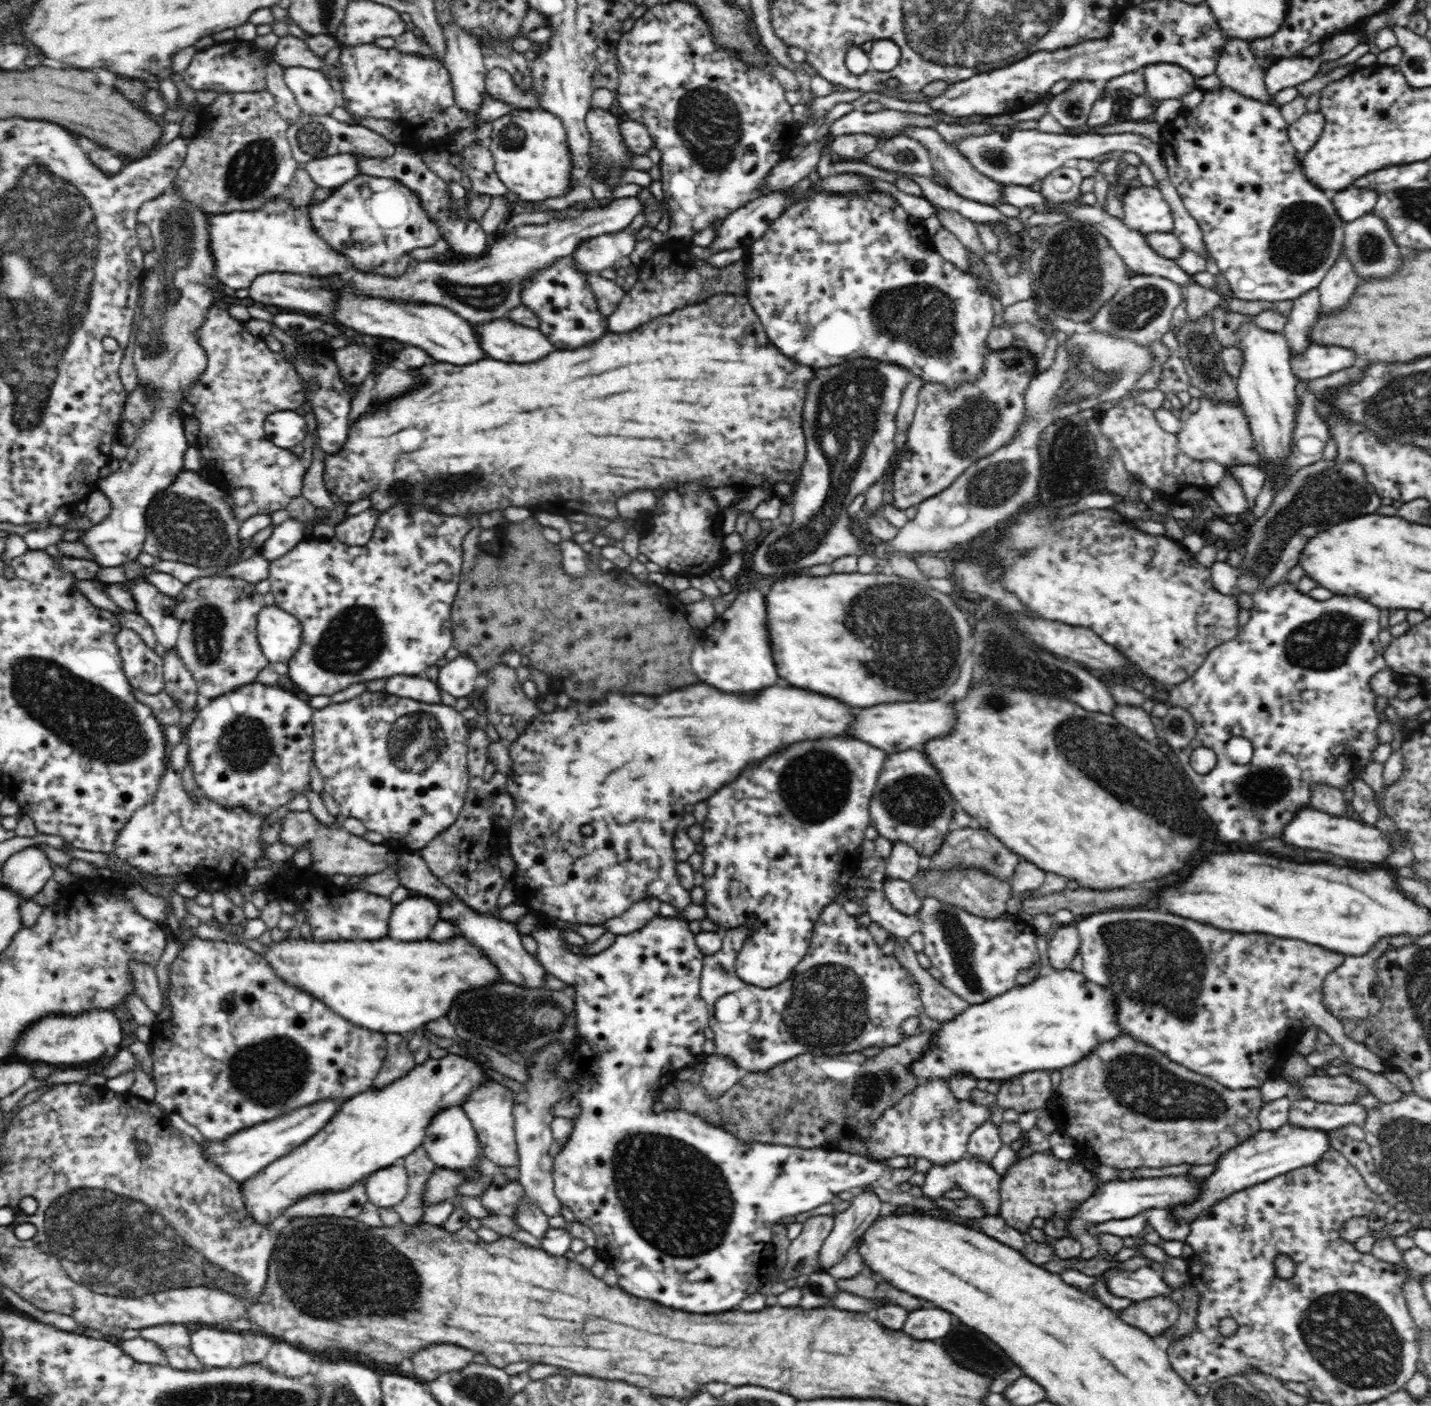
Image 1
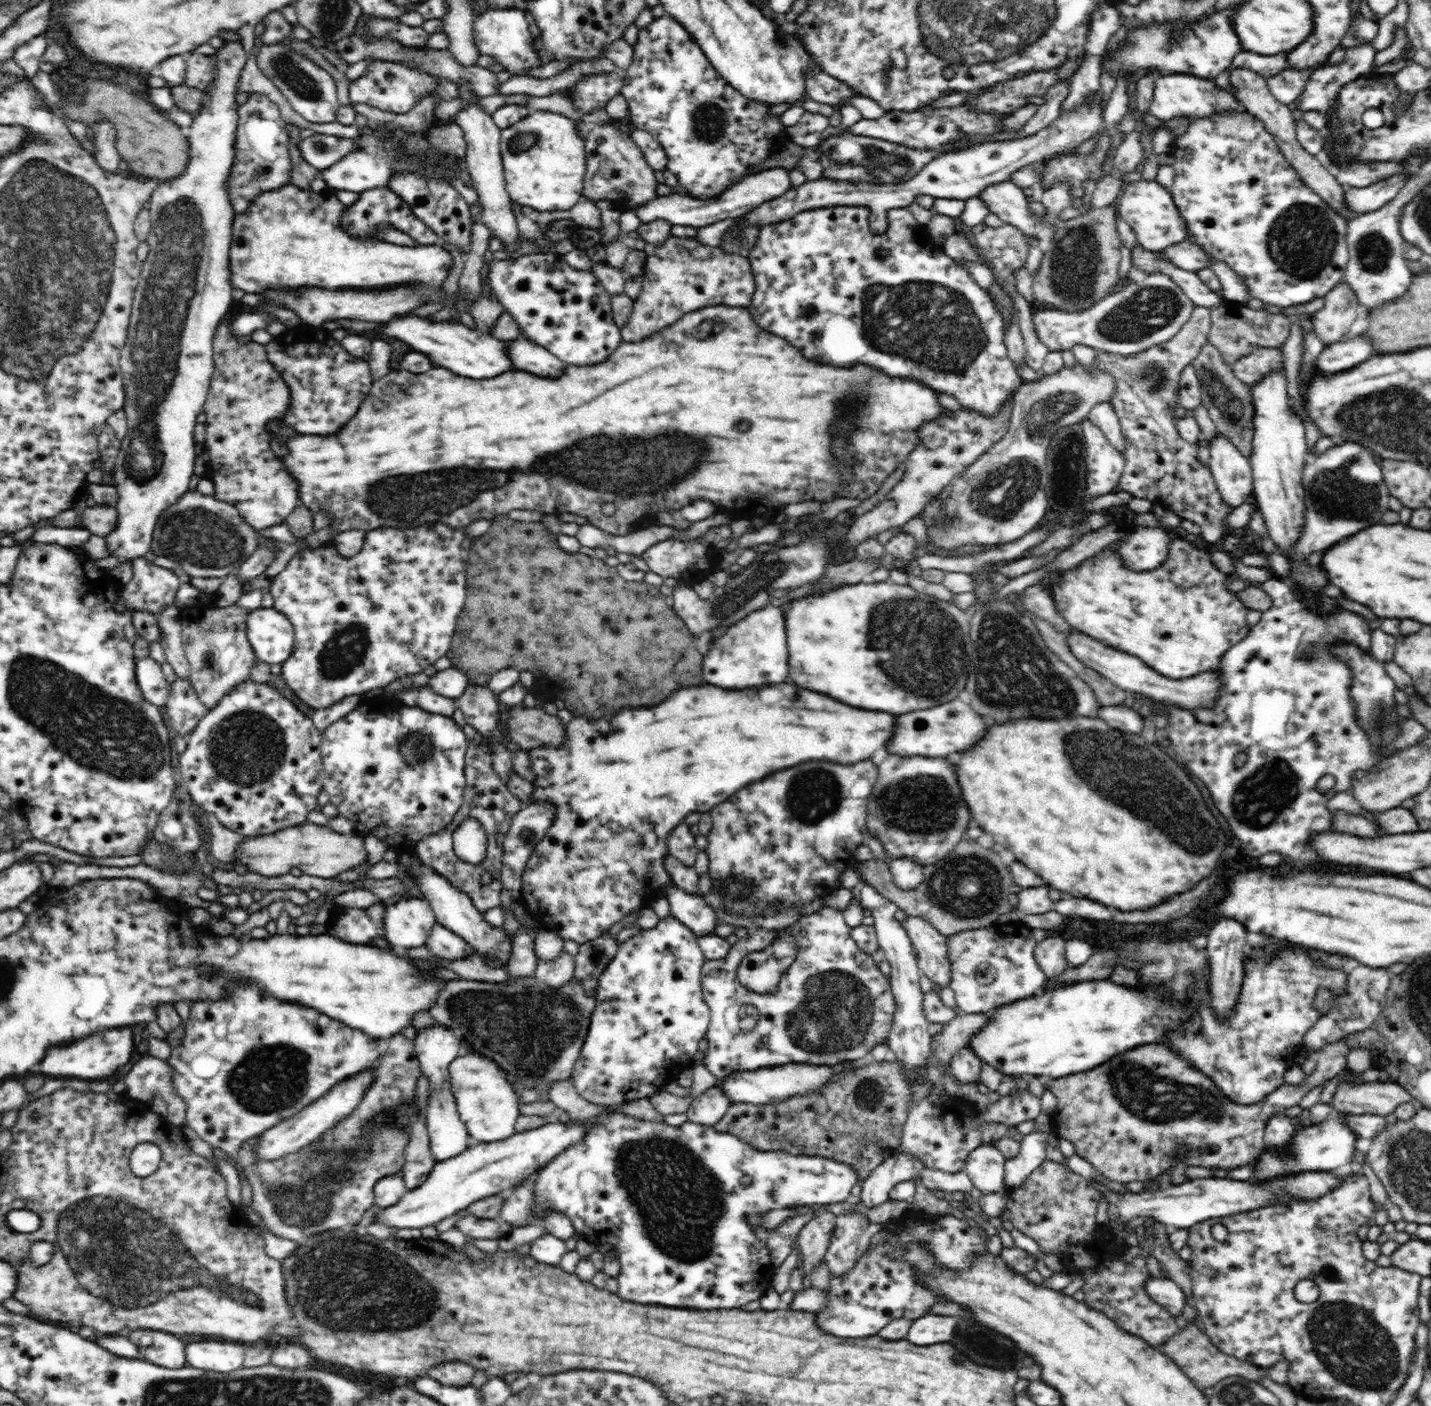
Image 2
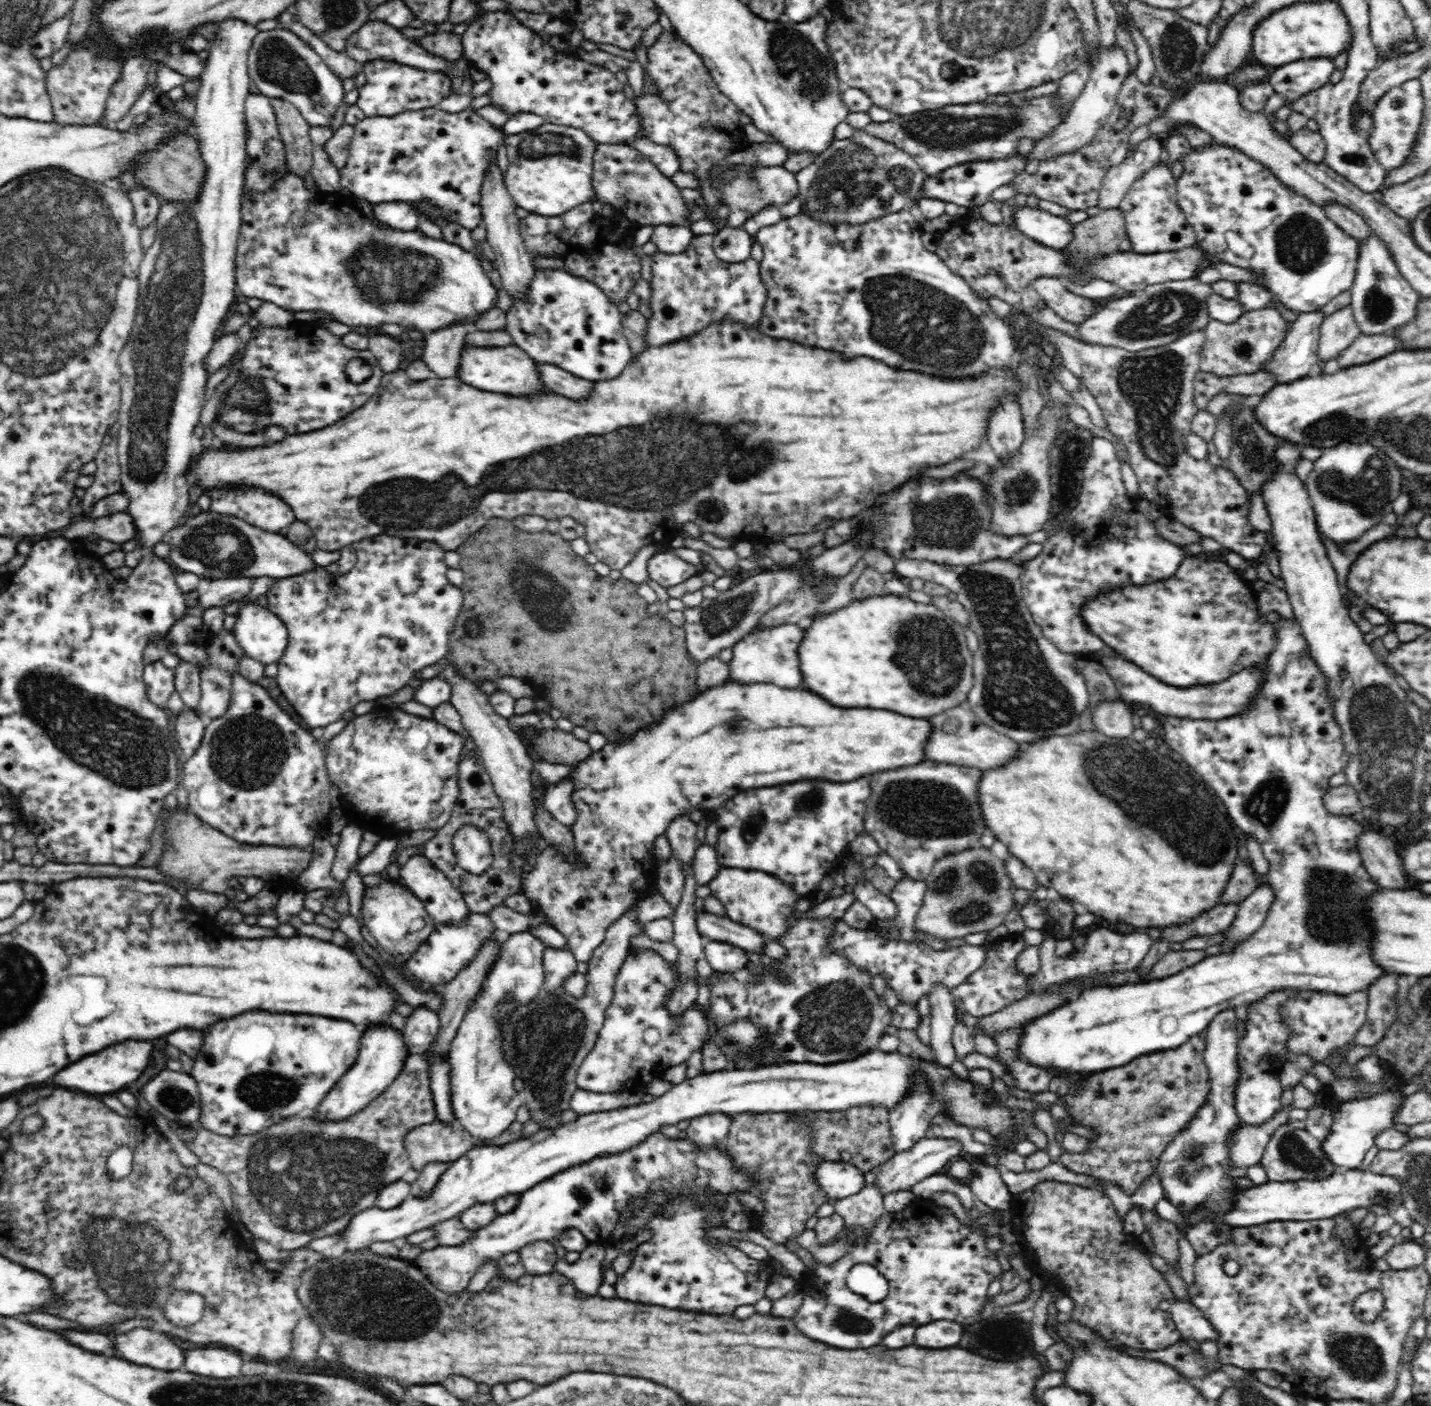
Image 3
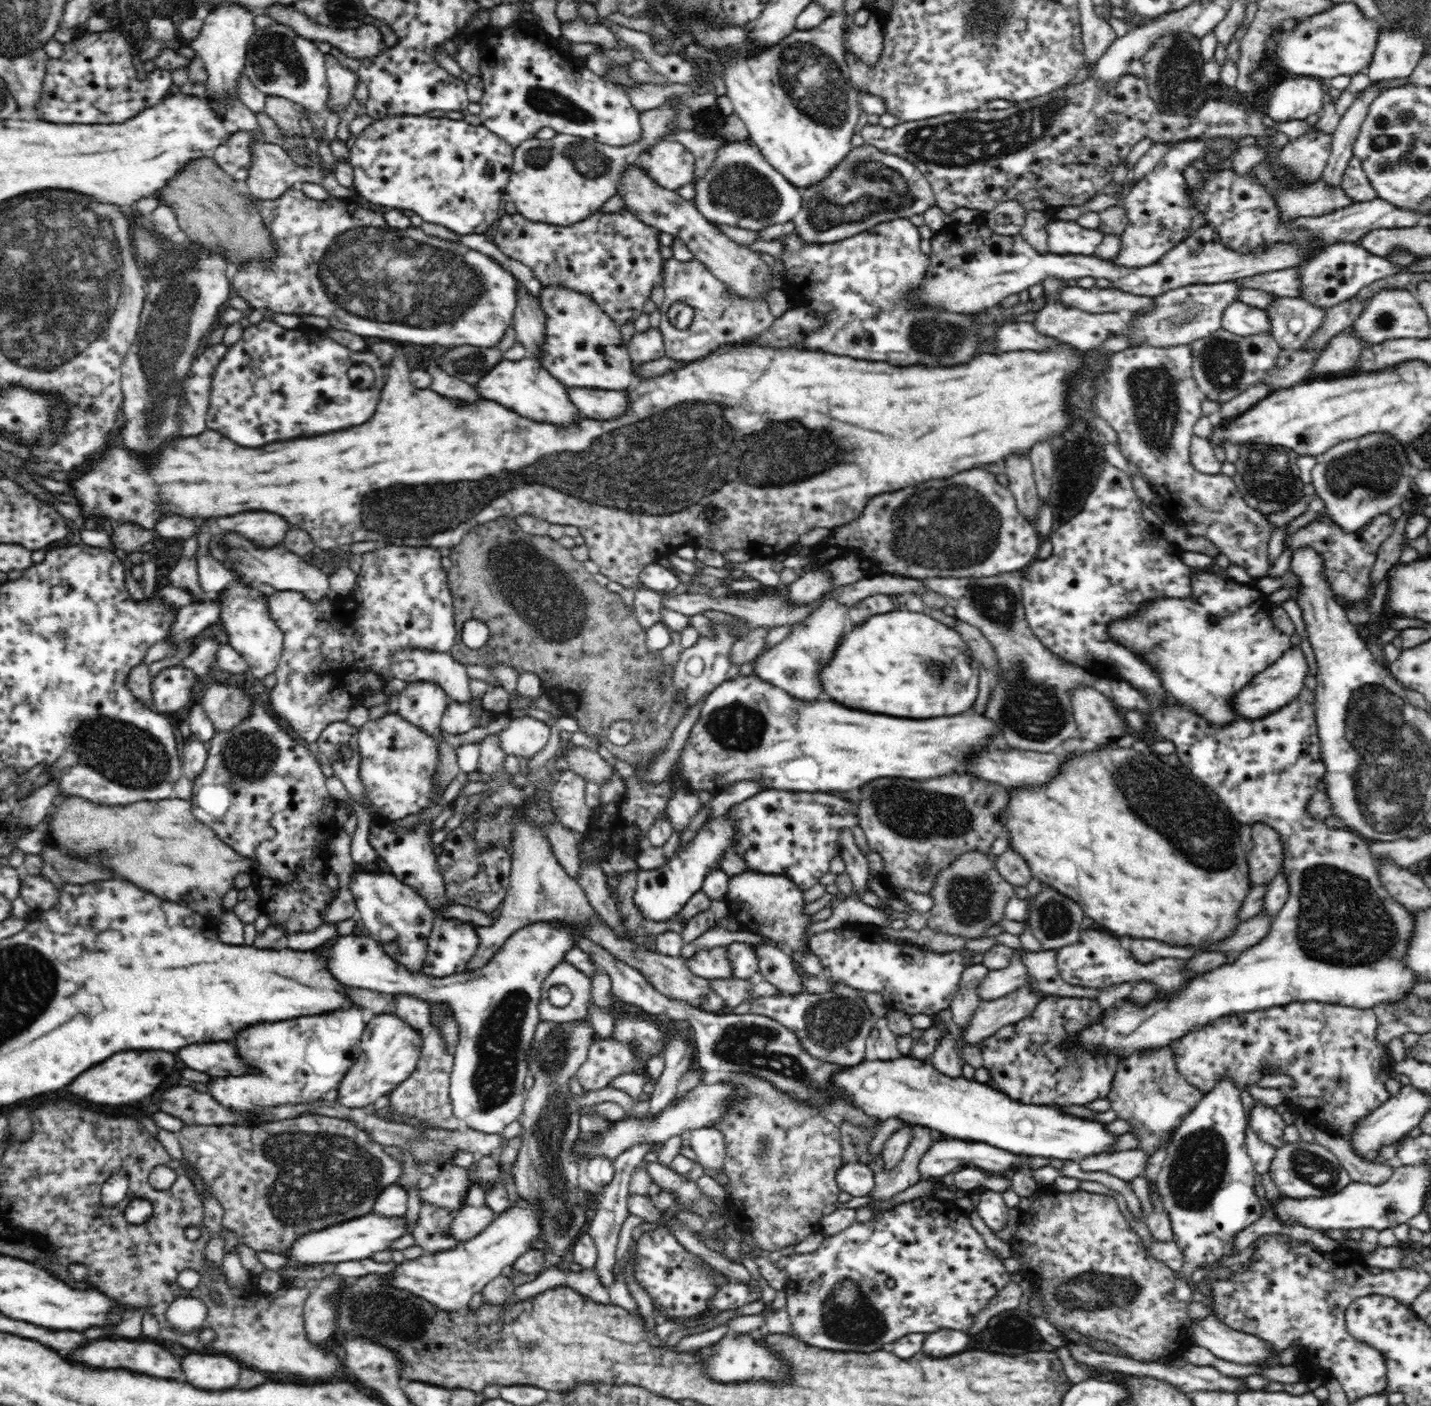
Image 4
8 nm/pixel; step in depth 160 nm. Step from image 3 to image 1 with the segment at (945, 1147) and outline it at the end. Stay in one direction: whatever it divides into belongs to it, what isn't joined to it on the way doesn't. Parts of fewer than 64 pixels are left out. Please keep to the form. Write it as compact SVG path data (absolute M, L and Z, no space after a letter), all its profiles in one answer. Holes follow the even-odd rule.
M860 1189L850 1207L834 1216L834 1226L818 1254L822 1270L834 1267L844 1258L864 1230L868 1230L870 1224L880 1216L880 1210L882 1200L872 1190Z

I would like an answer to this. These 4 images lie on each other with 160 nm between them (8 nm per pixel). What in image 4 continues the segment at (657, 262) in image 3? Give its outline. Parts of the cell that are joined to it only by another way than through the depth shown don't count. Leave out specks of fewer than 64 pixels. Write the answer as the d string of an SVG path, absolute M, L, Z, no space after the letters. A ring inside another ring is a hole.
M668 258L662 264L662 271L664 271L662 285L665 297L659 309L662 318L658 329L664 337L665 355L670 358L681 362L704 358L712 350L728 342L740 343L758 337L776 320L764 298L742 298L739 294L734 294L711 273L711 270L707 269L707 266L695 258L690 262ZM674 302L684 302L694 308L694 320L684 330L678 330L669 322L667 312Z

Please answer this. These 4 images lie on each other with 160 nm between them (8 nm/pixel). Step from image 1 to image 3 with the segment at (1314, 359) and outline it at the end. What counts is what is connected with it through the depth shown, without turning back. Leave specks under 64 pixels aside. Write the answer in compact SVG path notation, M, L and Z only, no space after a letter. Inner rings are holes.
M1360 334L1346 350L1342 350L1336 359L1341 368L1347 369L1372 362L1382 358L1384 354L1392 354L1400 348L1402 348L1400 340L1392 334L1372 334L1372 336Z

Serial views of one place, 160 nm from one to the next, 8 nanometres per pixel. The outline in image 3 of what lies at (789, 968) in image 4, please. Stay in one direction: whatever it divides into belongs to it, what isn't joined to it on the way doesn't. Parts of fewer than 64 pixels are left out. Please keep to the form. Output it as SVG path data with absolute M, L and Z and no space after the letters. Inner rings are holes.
M705 911L696 912L696 925L706 941L733 943L742 950L763 954L764 942L761 934L744 924L734 922L728 916L720 917Z

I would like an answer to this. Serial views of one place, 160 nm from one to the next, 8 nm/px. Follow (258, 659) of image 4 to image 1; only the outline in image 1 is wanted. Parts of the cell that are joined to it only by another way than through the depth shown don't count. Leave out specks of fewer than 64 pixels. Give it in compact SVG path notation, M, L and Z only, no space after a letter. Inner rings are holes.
M265 605L257 616L257 639L270 665L288 663L299 650L302 625L294 614Z

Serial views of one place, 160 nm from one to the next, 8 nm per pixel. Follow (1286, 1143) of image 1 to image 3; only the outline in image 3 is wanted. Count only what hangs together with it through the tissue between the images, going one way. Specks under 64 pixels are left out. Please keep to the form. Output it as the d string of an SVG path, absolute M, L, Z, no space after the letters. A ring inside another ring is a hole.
M1400 1090L1386 1091L1373 1097L1356 1098L1342 1102L1333 1113L1330 1135L1321 1143L1323 1152L1334 1166L1346 1166L1348 1169L1361 1169L1366 1153L1375 1146L1375 1139L1383 1131L1392 1129L1396 1112L1402 1104L1404 1095Z

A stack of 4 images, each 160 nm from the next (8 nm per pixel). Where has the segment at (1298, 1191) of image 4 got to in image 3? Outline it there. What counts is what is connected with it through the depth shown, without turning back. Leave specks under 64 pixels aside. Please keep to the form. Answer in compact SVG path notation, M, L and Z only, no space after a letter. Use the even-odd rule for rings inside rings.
M1291 1121L1278 1126L1264 1150L1261 1164L1266 1170L1268 1181L1282 1183L1300 1180L1320 1181L1333 1176L1337 1168L1329 1162L1328 1156L1321 1148L1321 1143L1305 1129L1298 1130L1292 1126Z

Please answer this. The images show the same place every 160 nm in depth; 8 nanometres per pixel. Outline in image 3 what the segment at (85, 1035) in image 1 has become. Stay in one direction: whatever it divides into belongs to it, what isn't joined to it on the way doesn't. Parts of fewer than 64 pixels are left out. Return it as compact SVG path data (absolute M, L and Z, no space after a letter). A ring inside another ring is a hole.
M126 1040L114 1044L102 1050L100 1054L90 1054L86 1058L80 1058L82 1062L64 1068L60 1074L54 1076L54 1082L64 1088L72 1088L72 1091L86 1094L117 1094L121 1090L126 1090L142 1076L143 1070L150 1064L152 1048L154 1048L152 1043L146 1040Z

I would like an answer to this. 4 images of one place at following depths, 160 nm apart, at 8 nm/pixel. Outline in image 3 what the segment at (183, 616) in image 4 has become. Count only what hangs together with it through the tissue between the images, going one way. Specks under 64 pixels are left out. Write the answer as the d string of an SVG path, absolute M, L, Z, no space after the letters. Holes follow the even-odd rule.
M201 578L198 588L200 610L226 607L234 600L242 600L252 590L252 578L221 578L211 581Z

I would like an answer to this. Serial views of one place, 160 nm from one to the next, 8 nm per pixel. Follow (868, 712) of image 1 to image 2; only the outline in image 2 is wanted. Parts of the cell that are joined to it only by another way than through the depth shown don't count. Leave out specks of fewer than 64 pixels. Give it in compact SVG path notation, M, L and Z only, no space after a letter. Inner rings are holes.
M954 698L948 704L934 706L926 710L916 710L910 714L898 716L898 730L890 744L890 754L900 756L926 756L928 758L952 759L964 750L970 750L986 734L988 726L980 714L976 714L967 702Z

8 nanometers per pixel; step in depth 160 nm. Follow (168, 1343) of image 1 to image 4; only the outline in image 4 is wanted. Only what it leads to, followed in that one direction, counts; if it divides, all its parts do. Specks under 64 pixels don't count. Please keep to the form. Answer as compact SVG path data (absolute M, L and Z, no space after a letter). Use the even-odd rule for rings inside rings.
M102 1340L102 1342L94 1342L88 1346L82 1346L78 1350L74 1350L72 1354L66 1356L70 1362L82 1362L84 1366L90 1368L126 1368L138 1374L147 1374L154 1378L176 1379L178 1382L187 1380L182 1367L180 1366L180 1358L172 1356L168 1350L160 1348L158 1344L154 1344L152 1340L148 1342L138 1342L138 1340Z

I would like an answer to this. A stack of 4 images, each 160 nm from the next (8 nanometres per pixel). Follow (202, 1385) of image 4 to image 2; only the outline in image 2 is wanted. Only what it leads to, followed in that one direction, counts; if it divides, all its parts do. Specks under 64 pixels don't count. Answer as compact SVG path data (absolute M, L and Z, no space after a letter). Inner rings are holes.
M192 1342L185 1351L188 1366L228 1373L243 1367L245 1348L244 1343L238 1342Z

